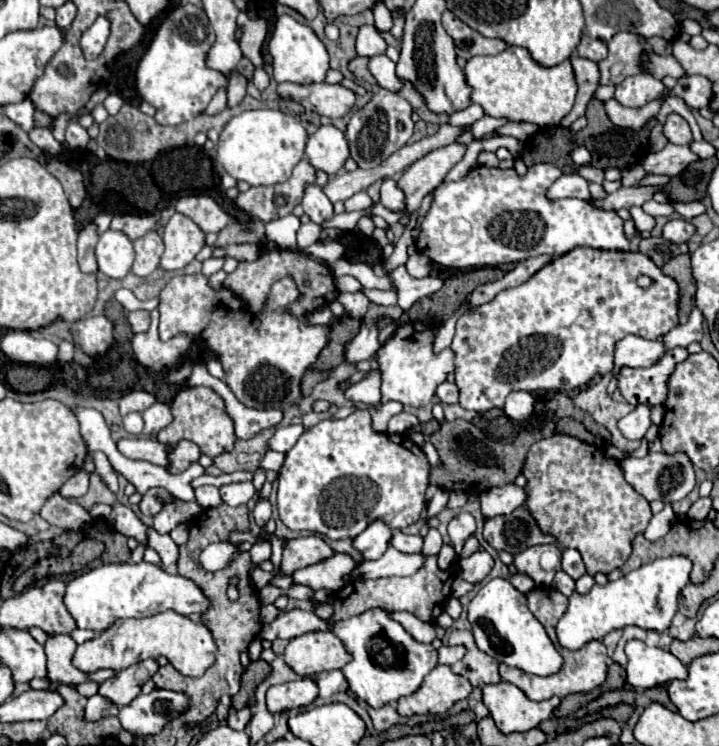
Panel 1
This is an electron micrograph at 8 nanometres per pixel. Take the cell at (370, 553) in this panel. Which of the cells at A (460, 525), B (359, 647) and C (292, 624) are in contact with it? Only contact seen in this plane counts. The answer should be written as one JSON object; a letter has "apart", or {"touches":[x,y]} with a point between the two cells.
{"A":"apart","B":"apart","C":"apart"}

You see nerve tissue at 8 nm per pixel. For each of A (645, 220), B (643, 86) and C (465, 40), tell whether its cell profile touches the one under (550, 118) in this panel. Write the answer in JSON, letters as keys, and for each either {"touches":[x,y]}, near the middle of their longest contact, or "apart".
{"A":"apart","B":"apart","C":{"touches":[487,54]}}

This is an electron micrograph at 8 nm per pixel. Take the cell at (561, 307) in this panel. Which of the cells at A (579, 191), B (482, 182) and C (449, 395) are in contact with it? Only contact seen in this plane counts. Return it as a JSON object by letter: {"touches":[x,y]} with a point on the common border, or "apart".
{"A":"apart","B":{"touches":[594,248]},"C":{"touches":[458,391]}}

